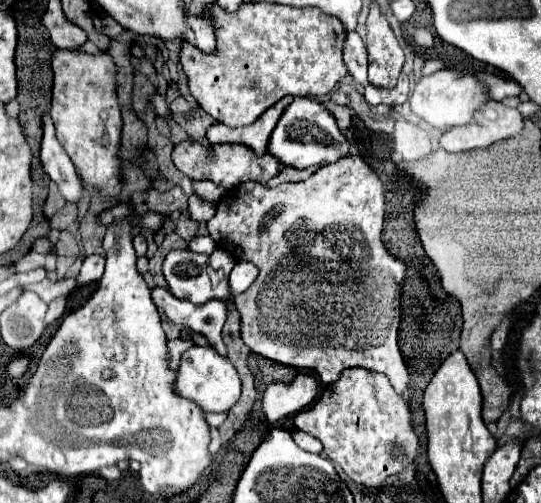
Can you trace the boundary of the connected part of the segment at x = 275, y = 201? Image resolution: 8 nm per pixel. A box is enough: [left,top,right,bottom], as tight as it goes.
[207,155,409,395]

